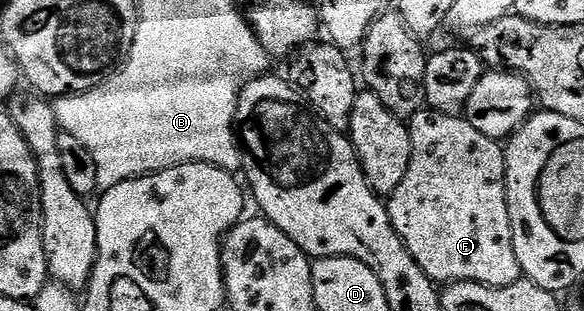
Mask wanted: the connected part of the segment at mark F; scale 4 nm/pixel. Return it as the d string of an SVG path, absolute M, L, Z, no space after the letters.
M420 110L408 119L411 136L411 160L399 188L388 195L387 205L395 232L415 256L419 268L432 282L478 282L484 286L506 286L522 281L521 265L515 256L511 216L505 195L505 152L496 138L488 138L468 118Z

